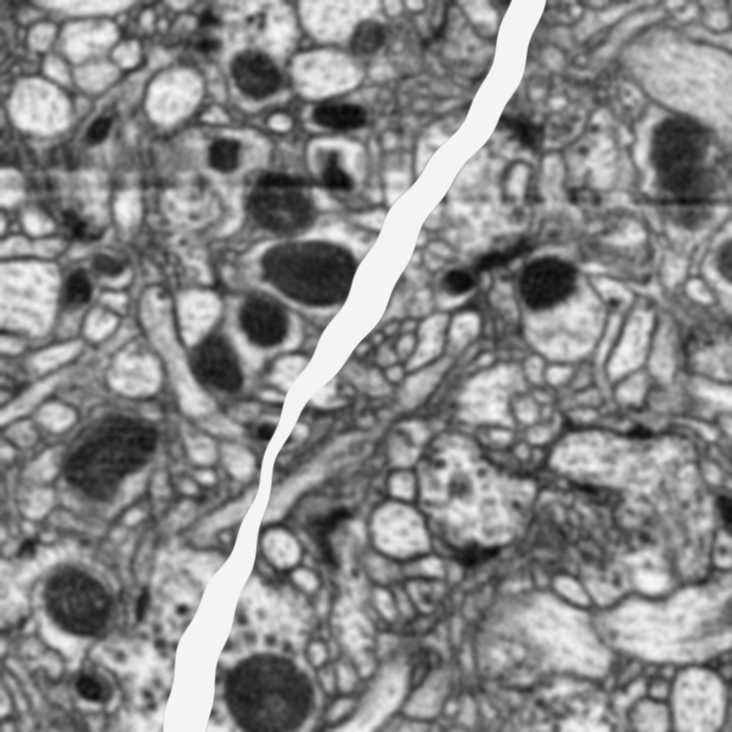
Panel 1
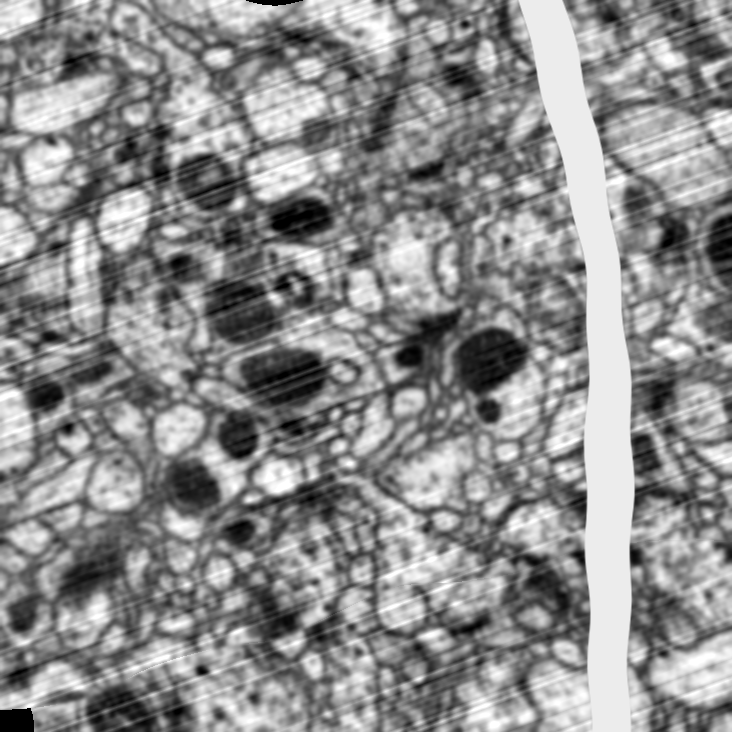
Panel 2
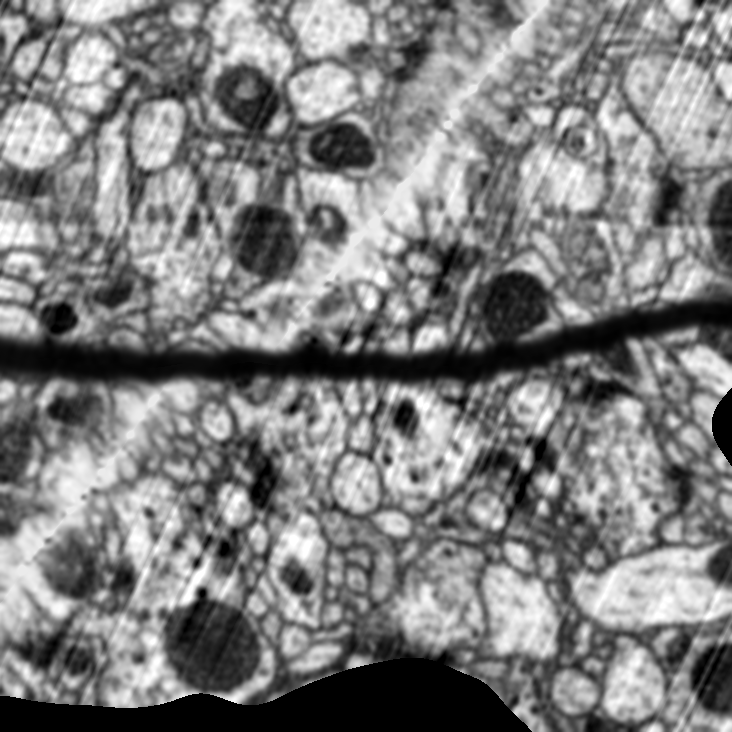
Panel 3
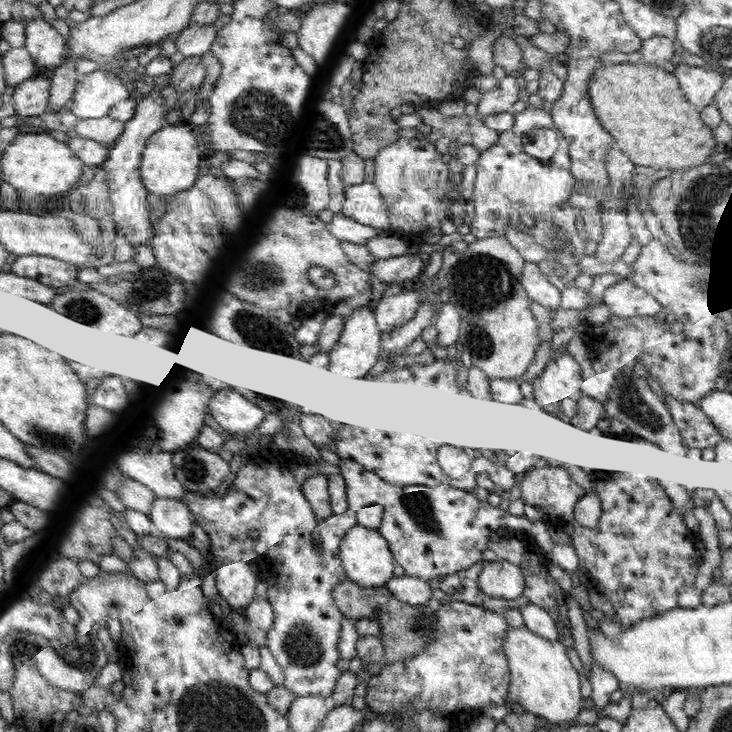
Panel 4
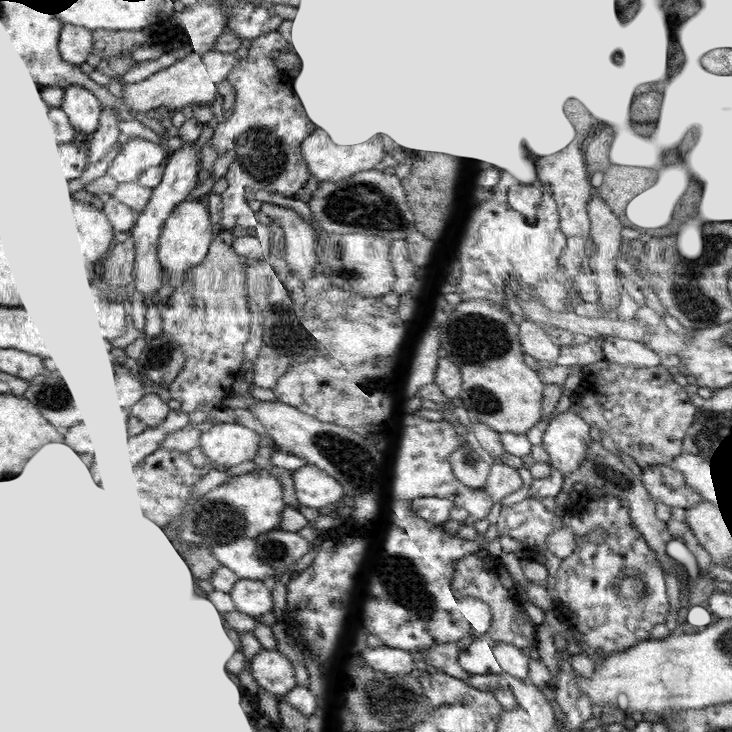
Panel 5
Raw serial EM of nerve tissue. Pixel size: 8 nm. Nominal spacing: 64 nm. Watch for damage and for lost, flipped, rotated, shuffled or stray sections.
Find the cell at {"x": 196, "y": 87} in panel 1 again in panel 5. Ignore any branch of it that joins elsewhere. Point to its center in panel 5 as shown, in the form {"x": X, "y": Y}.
{"x": 186, "y": 239}

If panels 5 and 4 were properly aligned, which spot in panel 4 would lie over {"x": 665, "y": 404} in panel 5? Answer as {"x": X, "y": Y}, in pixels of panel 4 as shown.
{"x": 703, "y": 336}

